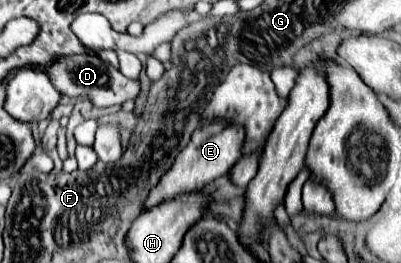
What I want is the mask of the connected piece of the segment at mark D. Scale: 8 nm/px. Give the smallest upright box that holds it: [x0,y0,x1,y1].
[21,53,139,107]

